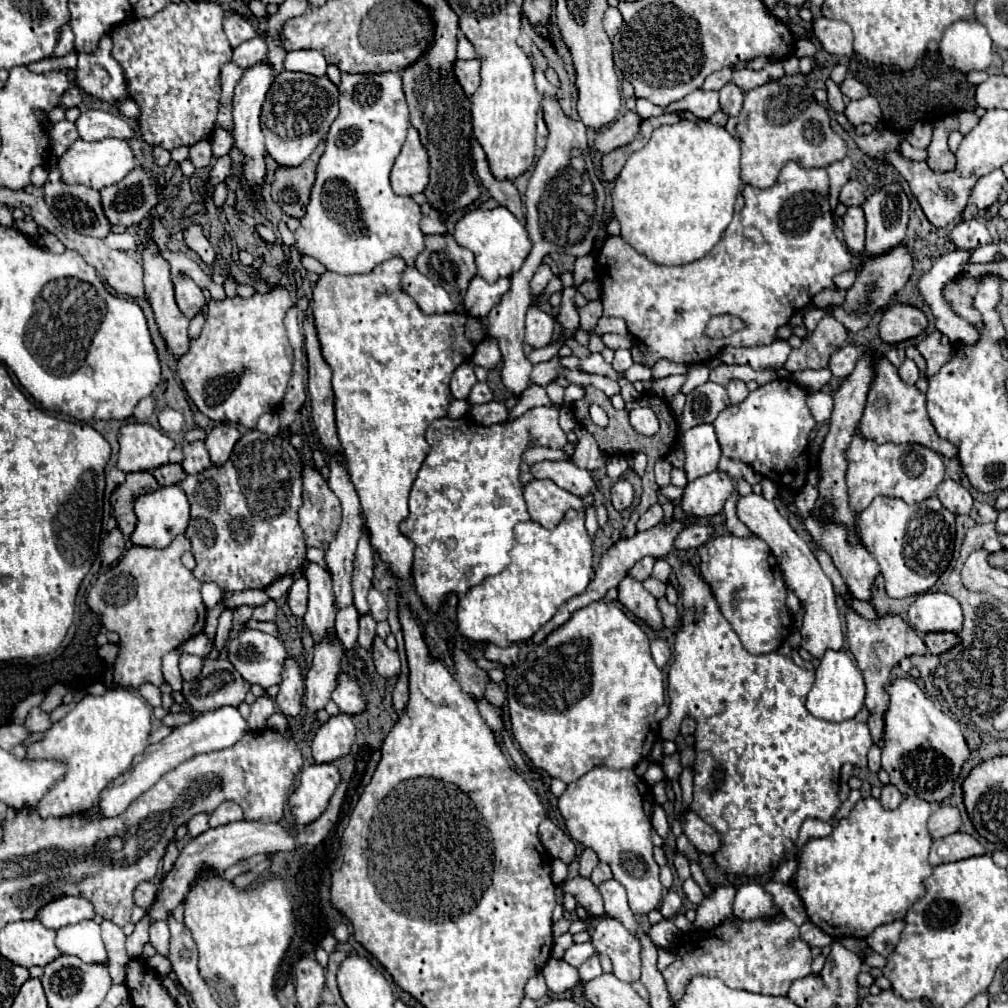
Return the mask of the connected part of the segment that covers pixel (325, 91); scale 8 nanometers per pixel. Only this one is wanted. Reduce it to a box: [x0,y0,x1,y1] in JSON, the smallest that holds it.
[261,70,337,168]

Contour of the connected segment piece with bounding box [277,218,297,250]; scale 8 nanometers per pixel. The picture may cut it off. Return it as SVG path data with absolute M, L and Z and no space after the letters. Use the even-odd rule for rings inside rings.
M283 218L283 220L279 220L277 228L279 228L279 234L281 234L281 240L283 240L283 244L285 244L285 246L289 246L291 250L297 250L297 248L295 248L295 238L293 238L293 232L287 228L287 222L285 222L285 218Z

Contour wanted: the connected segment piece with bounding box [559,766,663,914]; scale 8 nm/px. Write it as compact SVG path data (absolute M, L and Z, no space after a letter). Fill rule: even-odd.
M597 766L577 782L571 782L563 796L559 796L559 812L565 818L565 826L569 836L583 846L589 846L597 852L599 860L607 862L613 870L613 878L625 886L629 896L629 906L633 914L649 914L659 908L663 898L663 886L659 882L659 866L653 860L653 842L651 842L651 810L653 796L651 788L643 778L639 778L633 770L613 770L605 766Z

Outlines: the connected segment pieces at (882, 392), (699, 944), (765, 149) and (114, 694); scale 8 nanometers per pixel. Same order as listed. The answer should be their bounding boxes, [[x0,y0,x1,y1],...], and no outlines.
[[859,358,957,458],[665,916,811,1000],[725,82,845,188],[27,688,151,816]]

